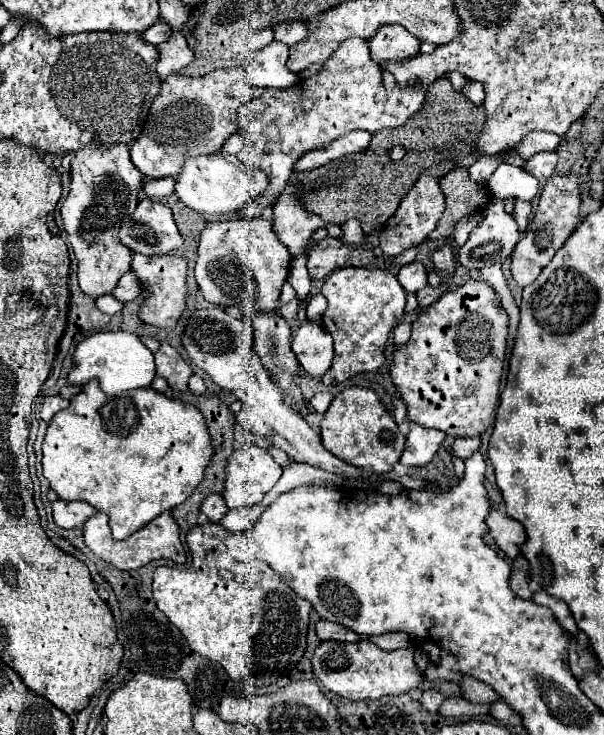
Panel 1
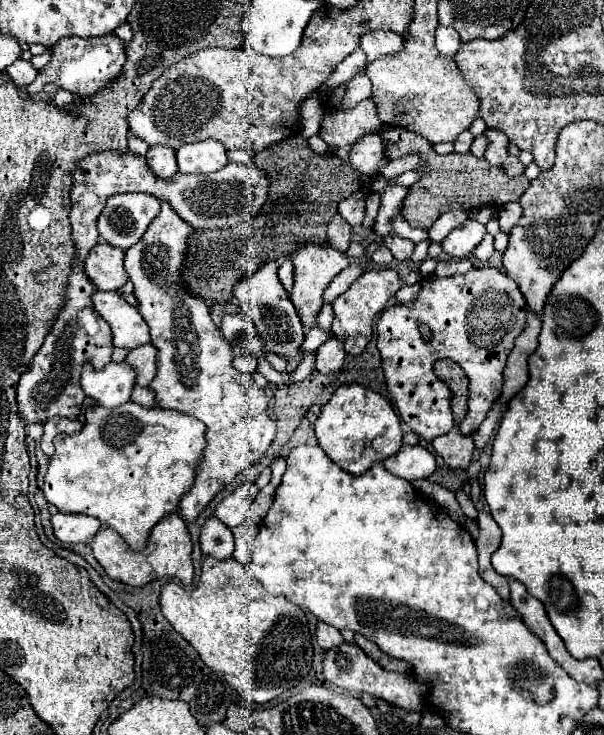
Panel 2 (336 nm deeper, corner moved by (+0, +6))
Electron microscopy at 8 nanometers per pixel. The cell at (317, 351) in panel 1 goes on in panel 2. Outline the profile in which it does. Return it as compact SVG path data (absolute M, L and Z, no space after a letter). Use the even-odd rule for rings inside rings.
M338 338L328 340L316 352L316 370L324 376L340 372L342 364L344 364L344 356L346 356L344 354L344 344Z

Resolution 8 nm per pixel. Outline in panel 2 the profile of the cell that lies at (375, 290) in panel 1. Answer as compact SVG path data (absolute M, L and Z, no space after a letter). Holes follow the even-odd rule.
M368 270L364 272L344 294L340 294L332 306L334 306L334 322L332 322L332 332L338 340L344 342L344 350L350 356L358 356L366 344L372 338L372 326L376 316L384 310L386 302L404 286L404 284L416 284L421 279L421 274L418 270L410 271L404 278L398 276L396 270Z

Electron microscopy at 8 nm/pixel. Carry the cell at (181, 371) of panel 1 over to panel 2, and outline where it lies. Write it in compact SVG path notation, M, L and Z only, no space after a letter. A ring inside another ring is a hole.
M146 344L142 348L130 350L124 358L124 362L134 370L136 384L148 386L156 372L156 348L152 344Z

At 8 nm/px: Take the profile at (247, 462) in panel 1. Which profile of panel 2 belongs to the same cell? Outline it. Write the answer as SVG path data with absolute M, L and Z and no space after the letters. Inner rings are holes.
M246 482L244 486L236 488L234 494L230 494L228 498L224 498L218 508L216 508L216 518L226 524L230 530L240 526L246 516L248 516L248 508L250 502L256 498L258 494L258 486L254 482Z

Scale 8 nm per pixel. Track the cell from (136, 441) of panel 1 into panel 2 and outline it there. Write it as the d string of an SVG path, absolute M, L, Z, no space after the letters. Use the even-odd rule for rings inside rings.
M126 402L114 410L102 406L88 408L86 422L80 432L74 436L58 436L58 440L54 440L56 452L44 478L44 496L48 504L58 508L58 512L88 514L98 518L104 526L116 530L132 550L140 552L146 548L150 530L164 516L176 512L180 496L194 482L194 472L202 448L206 446L204 432L206 428L200 420L176 410L162 410L156 406L142 408L134 402Z

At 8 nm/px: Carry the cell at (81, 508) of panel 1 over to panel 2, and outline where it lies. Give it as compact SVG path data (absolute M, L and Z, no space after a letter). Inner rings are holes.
M62 514L52 516L54 536L60 542L90 542L96 532L102 528L100 520L94 520L86 514Z

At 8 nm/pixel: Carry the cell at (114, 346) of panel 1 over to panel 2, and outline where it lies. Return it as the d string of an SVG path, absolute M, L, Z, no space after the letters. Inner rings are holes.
M110 362L98 372L92 368L92 364L86 364L80 382L86 396L104 408L116 408L130 400L130 392L134 388L134 372L130 372L124 362Z

